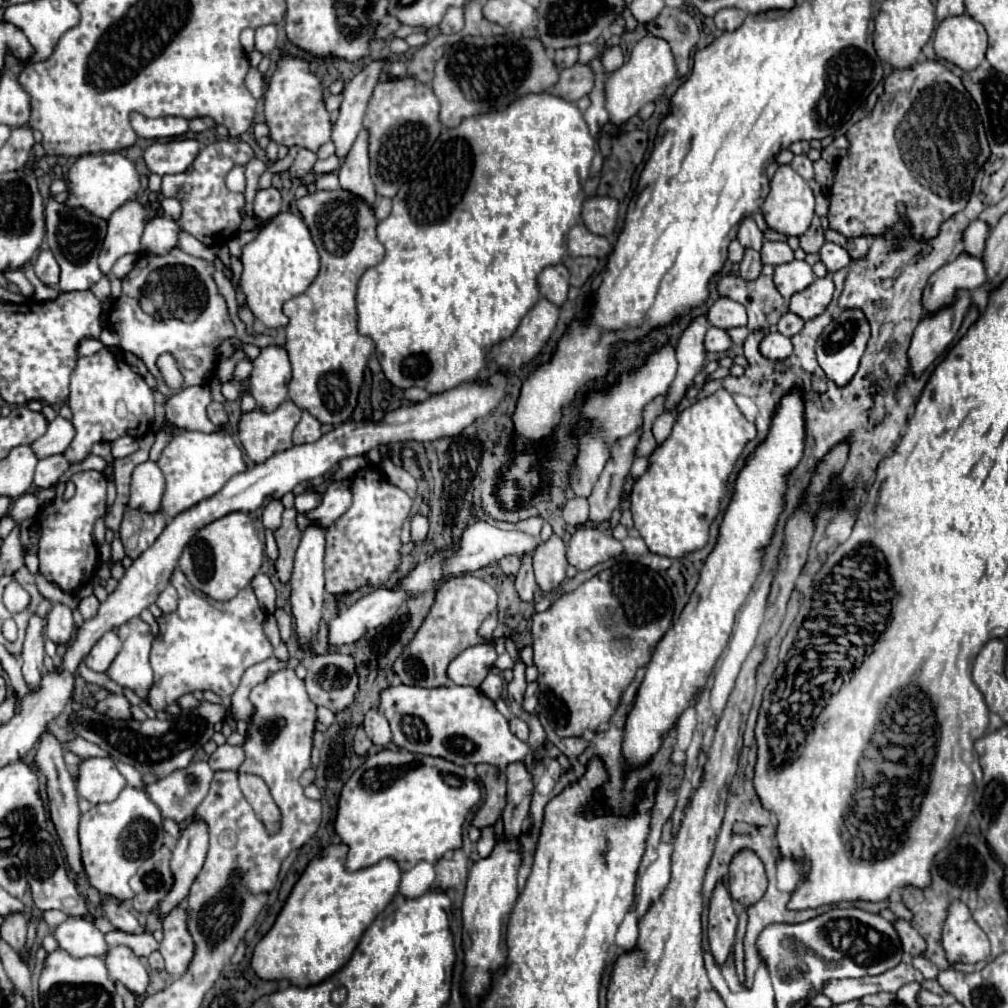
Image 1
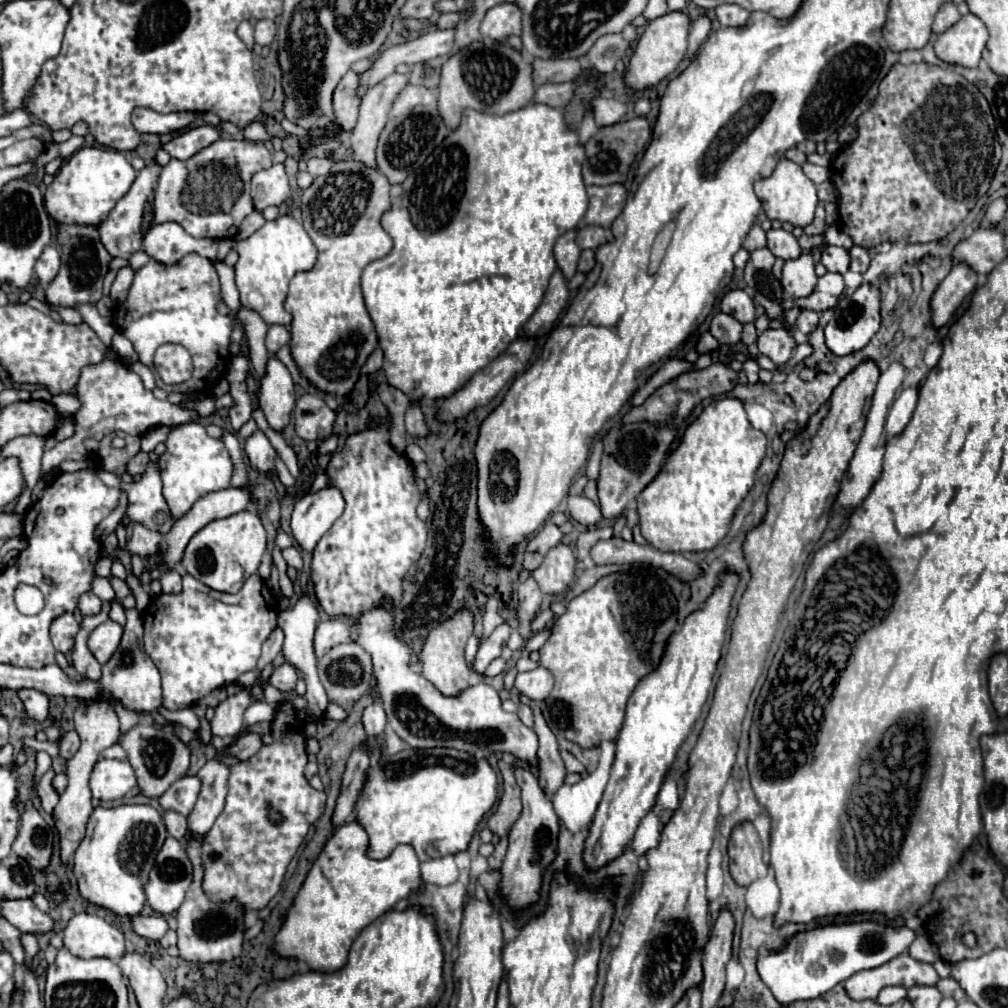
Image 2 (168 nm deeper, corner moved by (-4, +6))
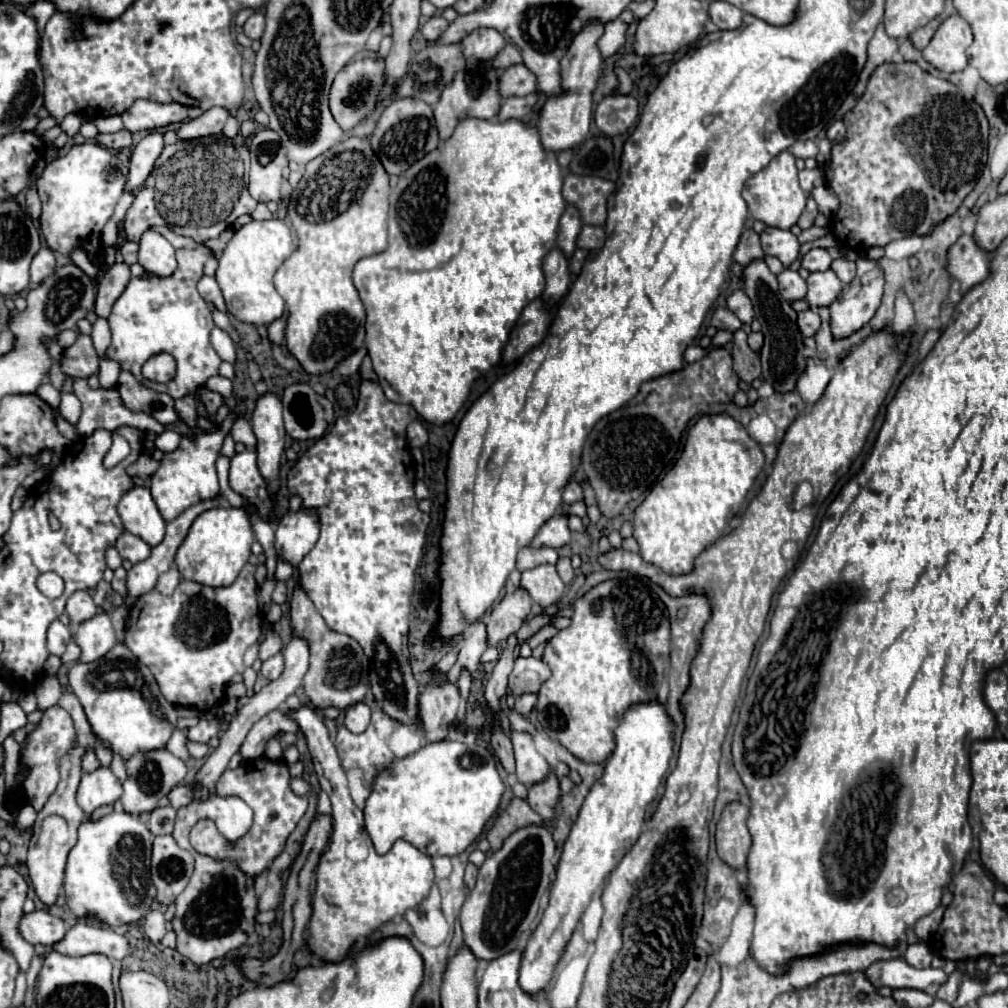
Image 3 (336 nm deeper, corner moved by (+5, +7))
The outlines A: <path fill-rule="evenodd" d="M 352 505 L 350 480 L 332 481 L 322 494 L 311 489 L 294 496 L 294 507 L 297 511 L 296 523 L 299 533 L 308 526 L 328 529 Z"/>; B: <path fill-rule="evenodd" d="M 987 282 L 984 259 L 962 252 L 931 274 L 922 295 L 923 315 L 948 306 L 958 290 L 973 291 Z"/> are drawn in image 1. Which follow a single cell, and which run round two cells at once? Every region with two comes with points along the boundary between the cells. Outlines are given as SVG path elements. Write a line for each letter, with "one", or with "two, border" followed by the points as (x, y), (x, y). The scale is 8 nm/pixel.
A: two, border (320, 494), (319, 503), (314, 508), (306, 512), (297, 513)
B: one

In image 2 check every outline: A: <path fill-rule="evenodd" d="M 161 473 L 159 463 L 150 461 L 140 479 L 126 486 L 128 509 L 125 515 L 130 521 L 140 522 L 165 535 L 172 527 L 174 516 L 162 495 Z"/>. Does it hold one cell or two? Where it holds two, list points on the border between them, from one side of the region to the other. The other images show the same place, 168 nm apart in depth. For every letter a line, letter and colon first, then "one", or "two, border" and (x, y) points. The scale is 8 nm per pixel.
A: one

